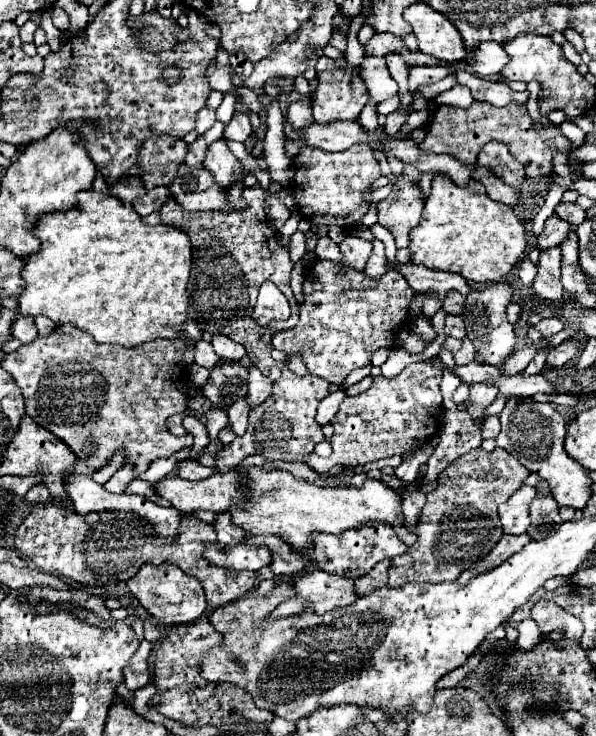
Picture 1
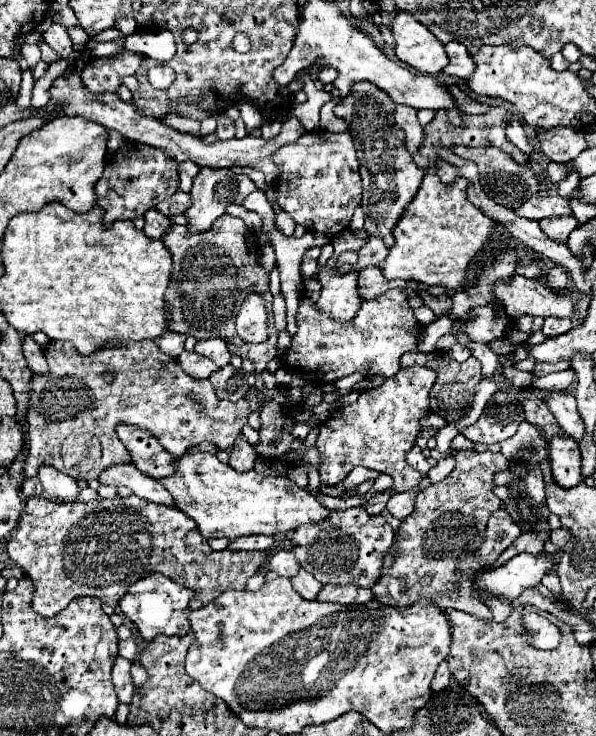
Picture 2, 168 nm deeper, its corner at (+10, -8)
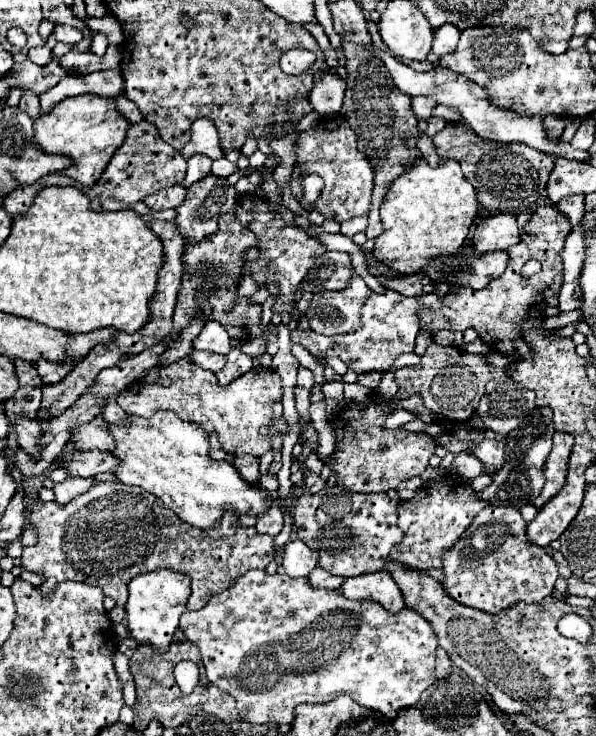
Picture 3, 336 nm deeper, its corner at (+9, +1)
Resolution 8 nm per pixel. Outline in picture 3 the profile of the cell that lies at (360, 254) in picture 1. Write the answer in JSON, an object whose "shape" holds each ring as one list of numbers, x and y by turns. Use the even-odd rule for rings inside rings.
{"shape":[[357,286,357,294,347,294,345,290,317,294,305,312,309,328,325,336,355,332,361,324,363,300,367,300,369,294,371,290,367,286]]}

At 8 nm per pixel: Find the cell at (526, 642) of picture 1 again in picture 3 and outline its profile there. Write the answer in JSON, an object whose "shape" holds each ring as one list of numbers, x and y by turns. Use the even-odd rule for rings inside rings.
{"shape":[[491,504,483,508,483,512,479,512,479,516,475,516,475,520,471,522,471,528,467,528,467,532,463,532,463,536,451,548,447,548,447,552,443,552,443,572,443,590,453,596,453,600,491,614,499,614,517,602,541,602,545,596,551,596,555,580,559,576,557,564,547,554,547,550,527,540,527,524,521,512,513,506]]}

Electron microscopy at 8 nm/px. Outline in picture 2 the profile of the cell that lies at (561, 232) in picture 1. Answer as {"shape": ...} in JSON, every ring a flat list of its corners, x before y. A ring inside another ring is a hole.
{"shape":[[548,217,548,219,542,219,542,221,540,221,542,231,544,231,550,239,554,239,554,241,558,241,558,243,566,243,570,231,572,231,576,225,578,225,578,221,576,221,574,217]]}

